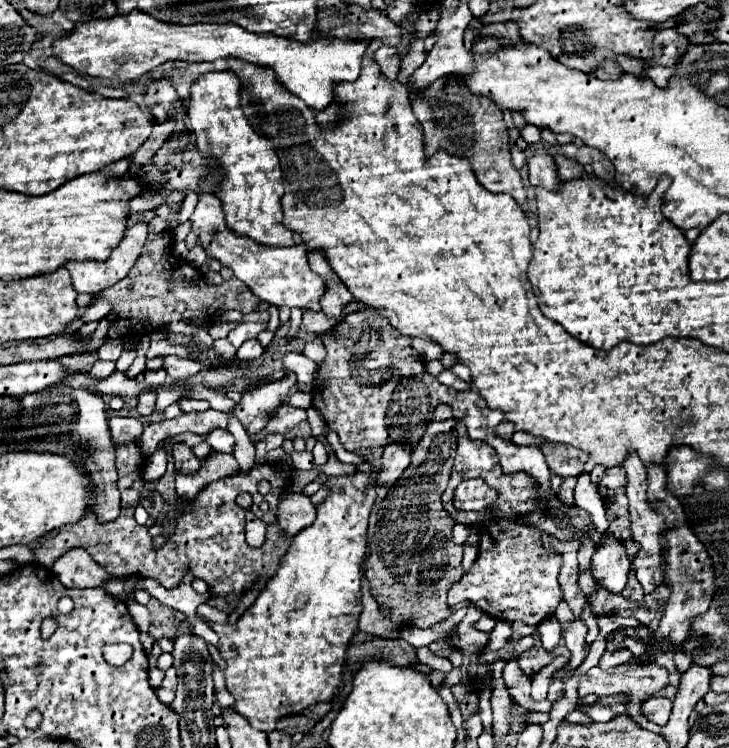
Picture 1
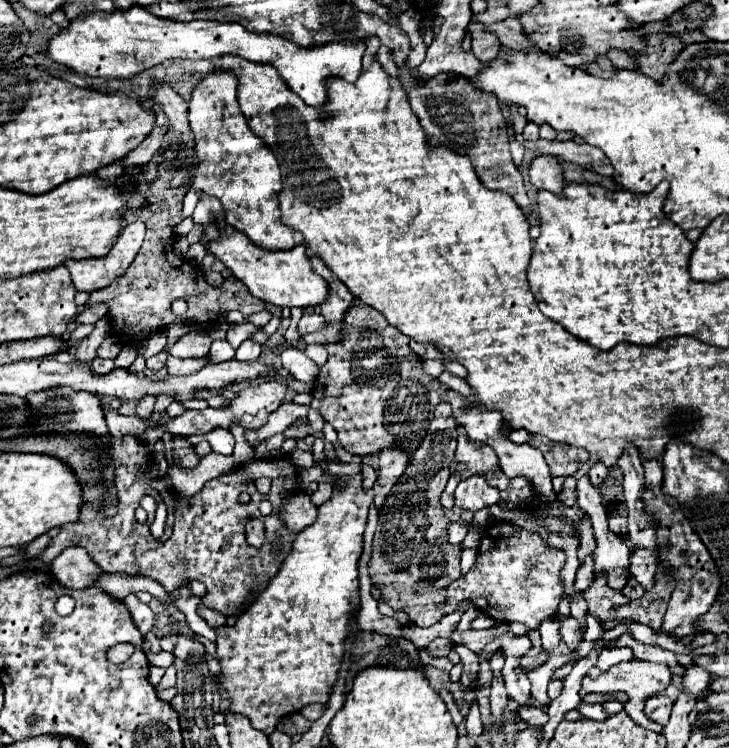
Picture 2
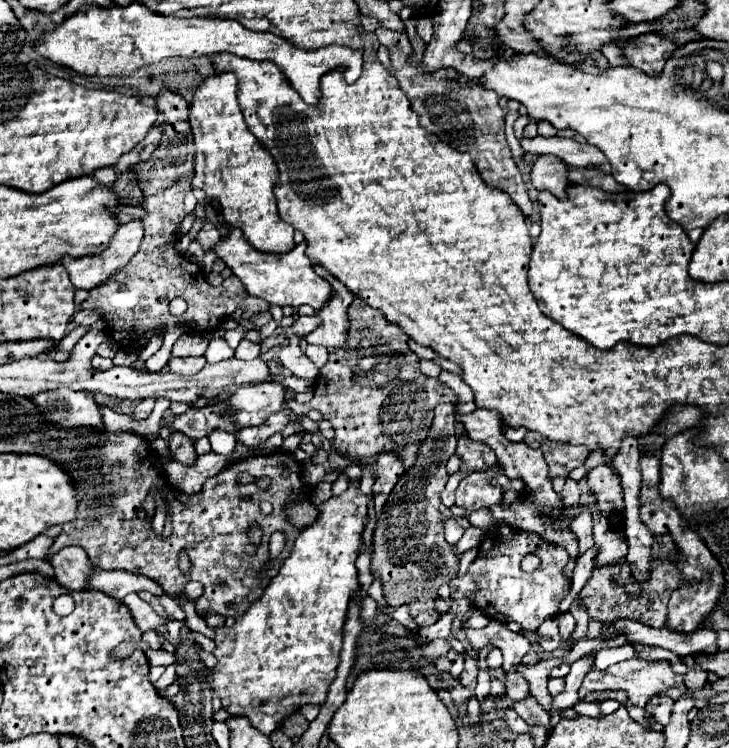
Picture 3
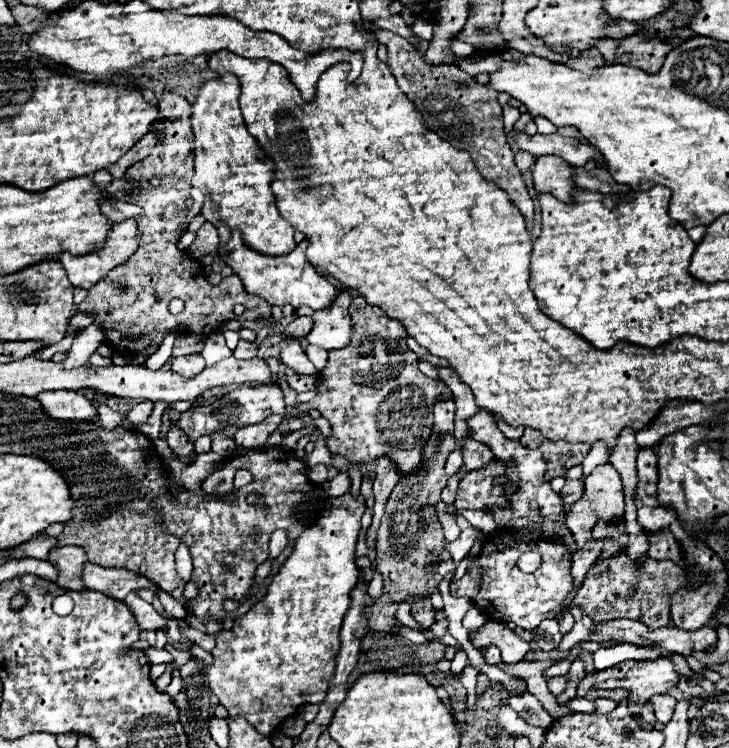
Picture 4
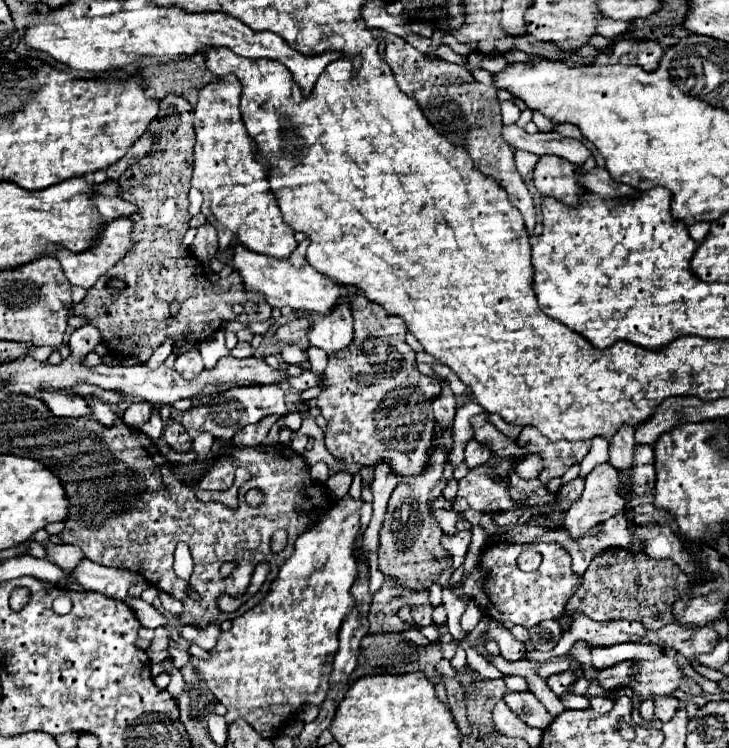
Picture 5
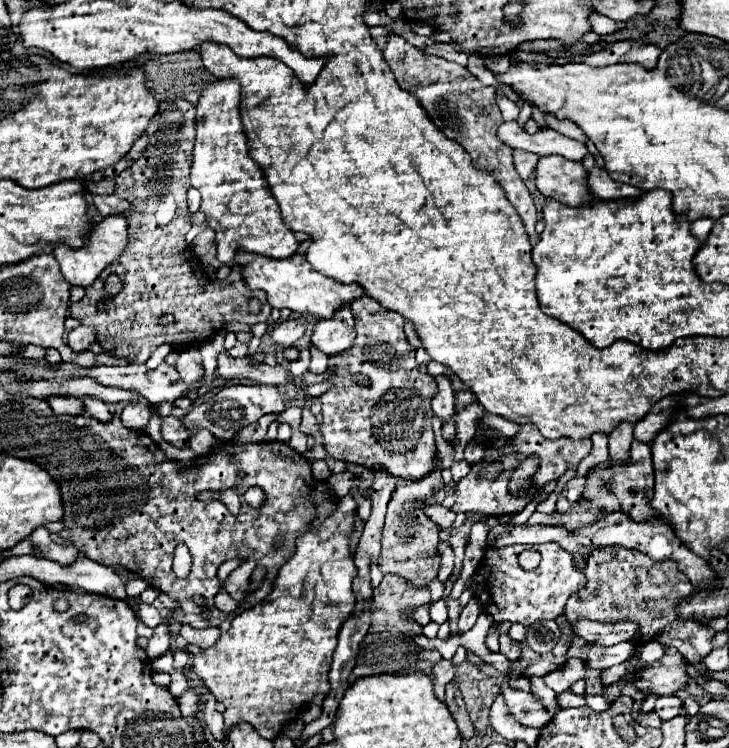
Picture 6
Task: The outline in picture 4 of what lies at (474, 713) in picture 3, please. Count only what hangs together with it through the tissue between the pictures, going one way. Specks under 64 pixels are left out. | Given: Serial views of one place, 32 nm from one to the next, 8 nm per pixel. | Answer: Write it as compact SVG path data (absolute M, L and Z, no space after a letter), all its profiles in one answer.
M467 662L464 670L461 672L459 676L460 683L463 687L466 688L468 692L467 706L469 709L475 708L476 705L477 675L478 671L469 662Z

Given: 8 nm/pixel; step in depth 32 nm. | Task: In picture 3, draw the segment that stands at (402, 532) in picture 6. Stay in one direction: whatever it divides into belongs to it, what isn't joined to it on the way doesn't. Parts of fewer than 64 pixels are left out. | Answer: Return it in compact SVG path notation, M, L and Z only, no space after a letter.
M452 404L434 408L432 428L416 454L414 466L400 476L400 482L392 488L382 516L378 518L370 572L374 578L382 580L388 606L398 608L402 604L432 602L440 598L440 586L458 576L458 558L444 538L444 516L440 512L440 492L448 480L446 462L456 450L456 440L450 440L450 436L456 436L454 424Z

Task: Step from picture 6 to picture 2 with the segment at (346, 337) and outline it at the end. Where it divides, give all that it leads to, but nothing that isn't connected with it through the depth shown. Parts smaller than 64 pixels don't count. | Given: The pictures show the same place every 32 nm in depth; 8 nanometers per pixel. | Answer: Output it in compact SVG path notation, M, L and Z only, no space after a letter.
M310 258L312 262L312 270L316 274L320 274L326 282L328 282L328 296L326 300L320 304L320 312L322 316L328 316L328 328L324 328L324 332L314 332L314 334L306 334L302 336L304 342L308 344L328 344L328 340L336 340L336 336L340 336L340 324L344 322L344 314L348 310L348 304L352 304L354 296L350 294L350 290L338 280L336 274L332 274L326 264L320 258Z

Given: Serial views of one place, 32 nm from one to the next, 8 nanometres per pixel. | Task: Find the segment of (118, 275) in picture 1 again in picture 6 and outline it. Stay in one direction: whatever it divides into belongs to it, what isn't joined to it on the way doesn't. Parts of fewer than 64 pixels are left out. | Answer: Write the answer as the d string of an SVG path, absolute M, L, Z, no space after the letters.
M108 216L102 222L96 222L90 236L86 238L86 246L80 250L72 250L64 244L58 244L54 250L56 260L60 262L62 274L64 278L72 284L72 286L82 286L88 288L90 284L94 284L94 280L100 276L102 270L106 270L114 260L120 258L120 254L124 252L128 244L128 222L124 216Z

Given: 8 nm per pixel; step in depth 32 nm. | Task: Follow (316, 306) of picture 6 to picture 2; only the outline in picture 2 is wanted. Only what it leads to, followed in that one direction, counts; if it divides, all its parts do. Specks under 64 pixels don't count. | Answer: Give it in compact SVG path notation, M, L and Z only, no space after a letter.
M206 196L200 198L194 214L192 214L194 224L208 228L210 224L216 224L220 230L220 236L216 240L210 242L210 248L206 248L210 254L214 254L218 260L224 262L226 268L230 268L234 272L234 276L238 280L242 280L248 290L274 306L298 306L298 308L306 308L306 306L318 306L320 300L324 300L324 296L328 294L328 284L322 276L318 276L314 270L310 270L310 260L306 256L306 246L294 246L290 250L266 250L256 246L248 236L236 232L236 230L228 230L228 226L222 222L222 204L218 198L214 196Z

